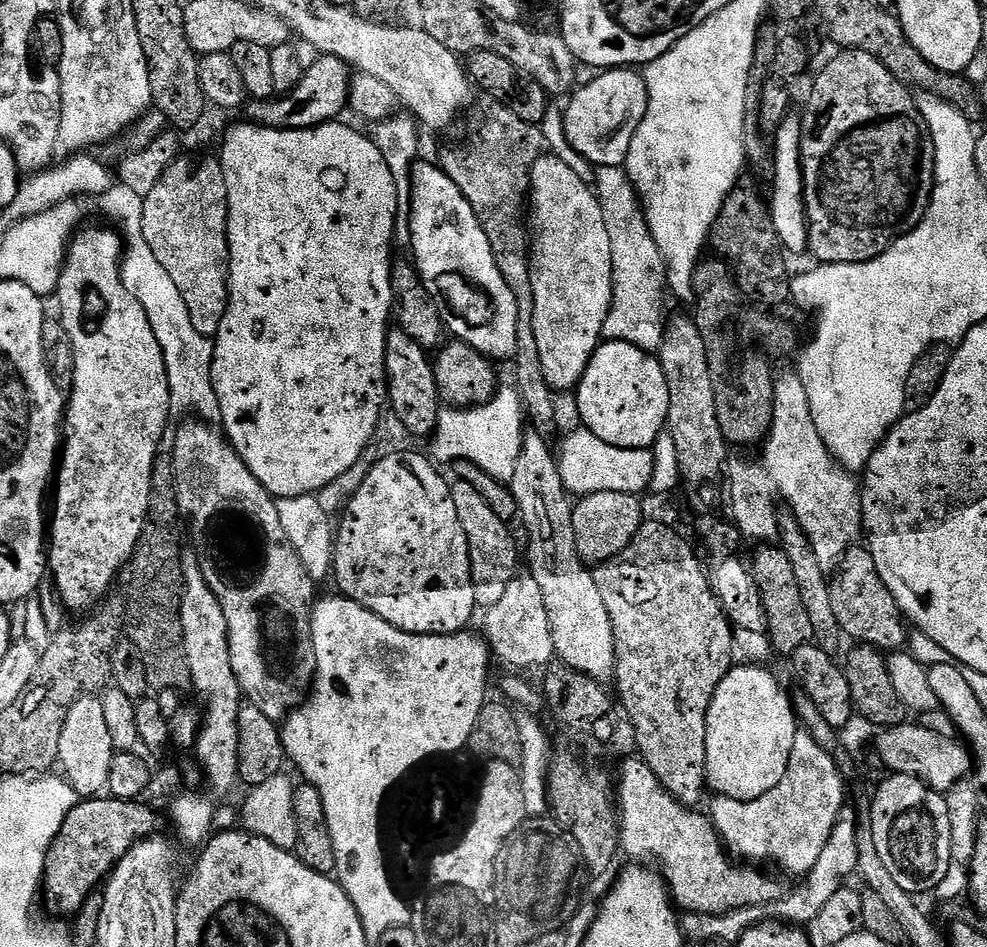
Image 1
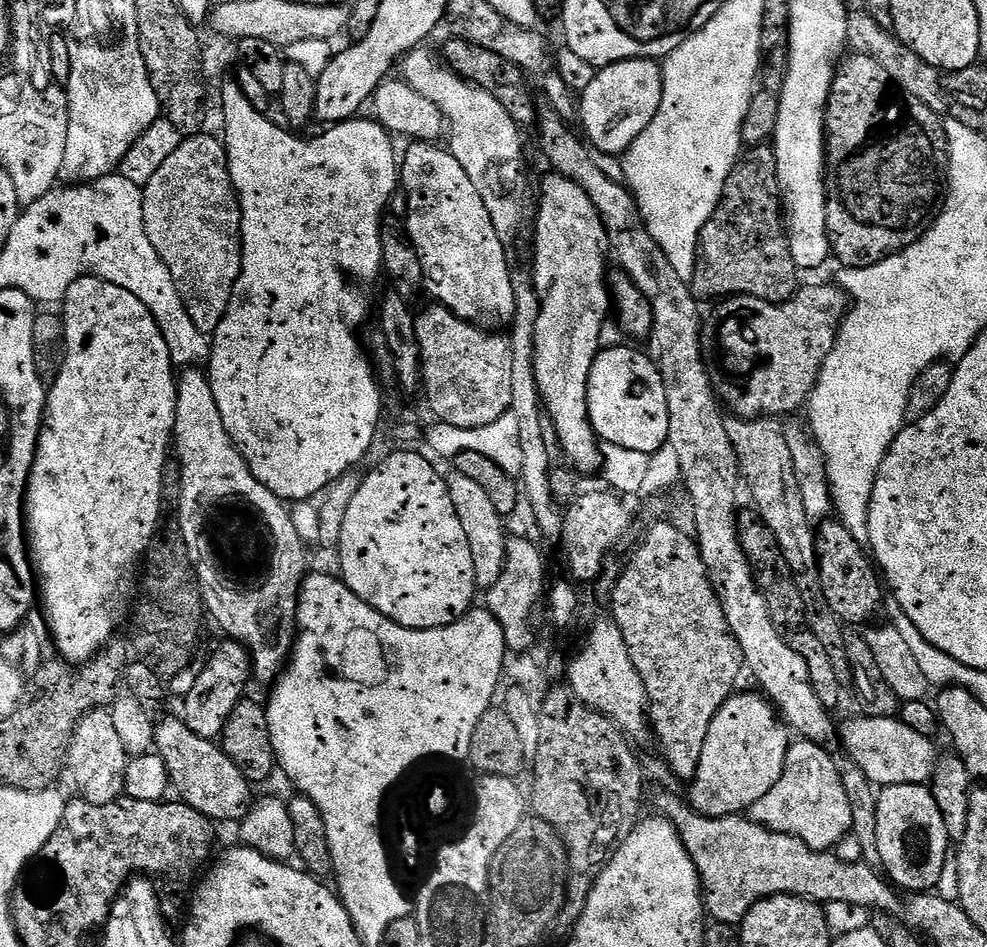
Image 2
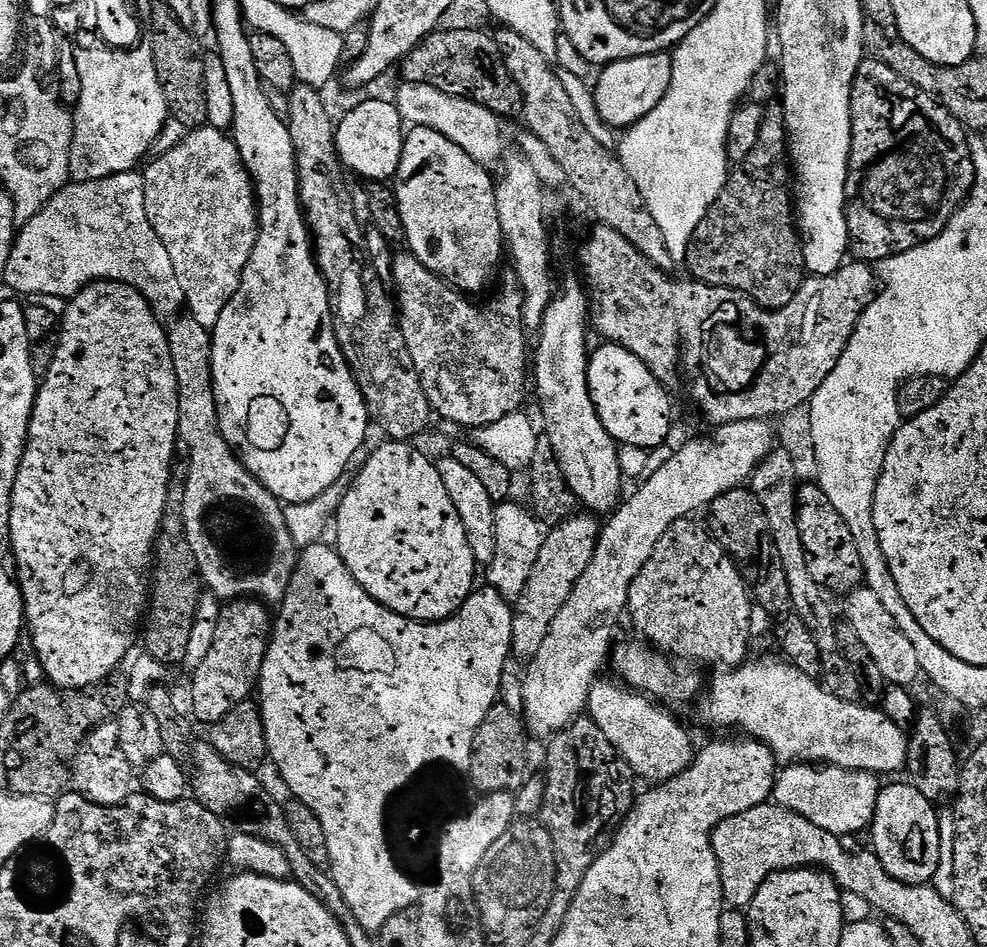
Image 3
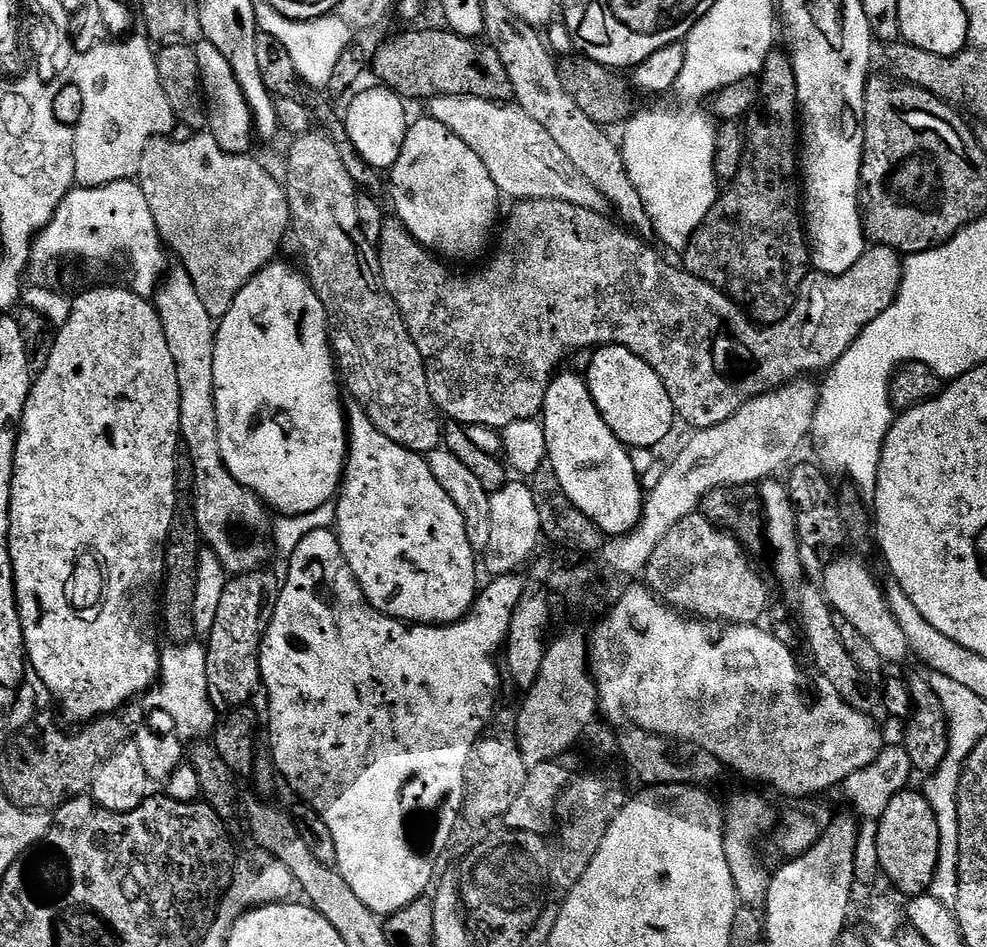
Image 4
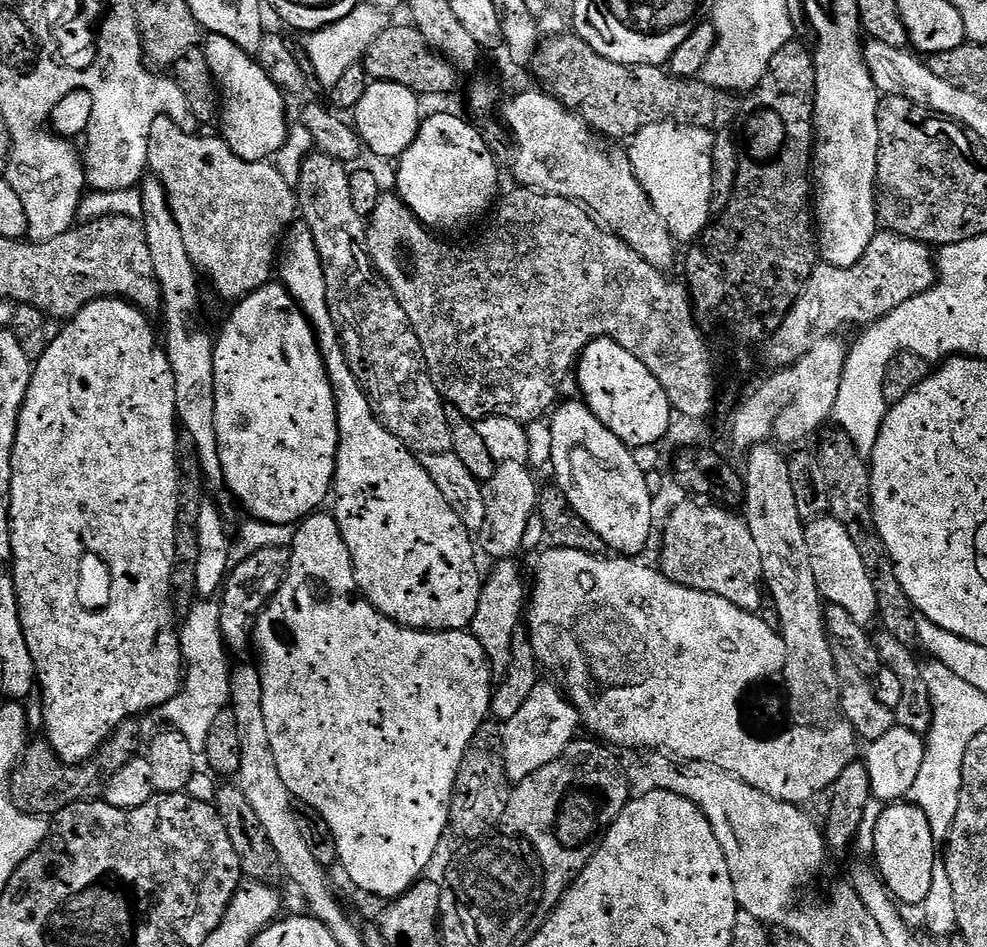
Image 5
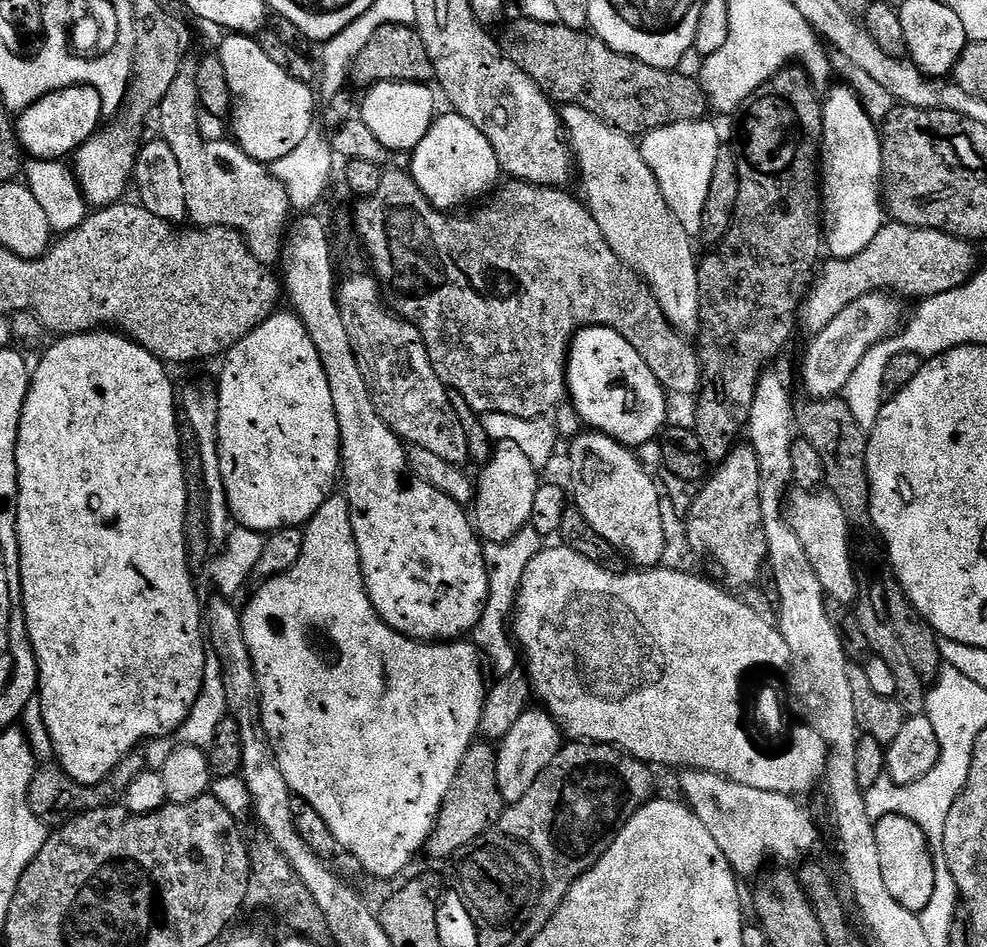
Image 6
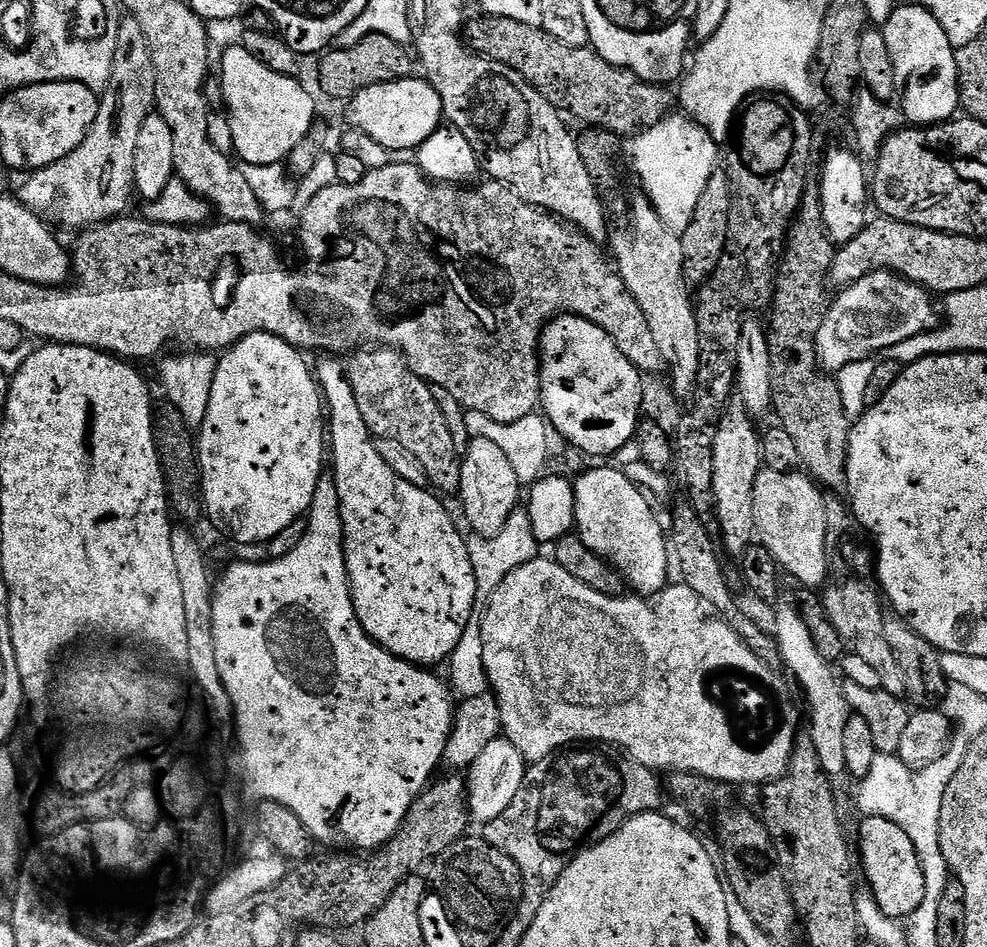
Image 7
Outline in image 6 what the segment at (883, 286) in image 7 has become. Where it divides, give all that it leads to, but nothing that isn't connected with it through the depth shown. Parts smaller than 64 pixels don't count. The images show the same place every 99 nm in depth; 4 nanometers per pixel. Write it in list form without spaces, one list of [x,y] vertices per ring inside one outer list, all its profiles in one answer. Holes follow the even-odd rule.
[[[871,292],[858,302],[850,302],[826,330],[815,333],[812,345],[804,356],[804,388],[812,398],[836,398],[848,385],[858,362],[875,344],[896,335],[906,320],[901,297],[888,292]]]

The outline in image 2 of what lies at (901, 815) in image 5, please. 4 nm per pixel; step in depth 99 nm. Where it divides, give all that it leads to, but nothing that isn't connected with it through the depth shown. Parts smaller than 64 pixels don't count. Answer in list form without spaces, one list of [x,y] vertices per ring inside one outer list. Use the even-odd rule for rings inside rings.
[[[923,784],[884,786],[879,789],[879,794],[879,867],[886,873],[887,879],[891,881],[897,889],[903,890],[905,893],[915,894],[917,892],[932,892],[937,882],[942,878],[942,866],[950,858],[950,852],[948,852],[950,841],[946,834],[946,822],[942,822],[942,810],[938,810],[938,802],[934,802],[931,787]]]

